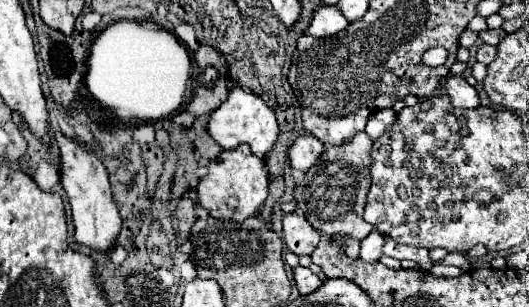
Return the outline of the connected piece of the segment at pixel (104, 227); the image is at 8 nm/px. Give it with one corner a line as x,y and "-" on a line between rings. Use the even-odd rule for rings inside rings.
55,133
59,151
61,151
61,185
69,197
75,225
75,241
87,245
97,253
109,253
117,243
117,237
123,227
119,207
111,195
109,175
103,163
83,145
67,139
63,133

